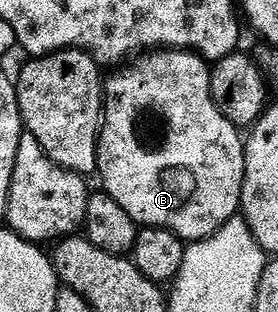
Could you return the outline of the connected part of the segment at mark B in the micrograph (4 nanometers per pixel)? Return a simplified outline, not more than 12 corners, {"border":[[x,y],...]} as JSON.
{"border":[[195,51],[107,78],[98,177],[137,226],[207,241],[245,138]]}

